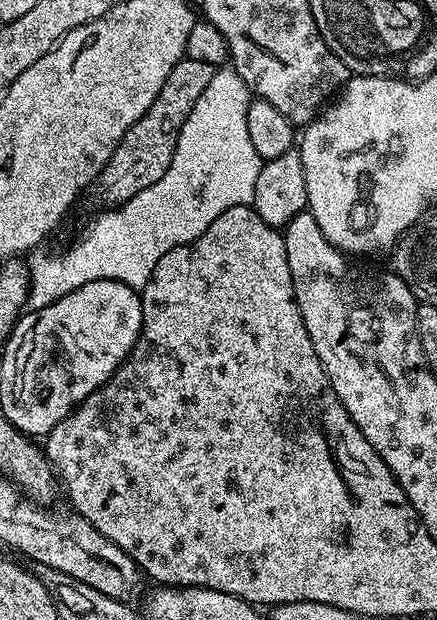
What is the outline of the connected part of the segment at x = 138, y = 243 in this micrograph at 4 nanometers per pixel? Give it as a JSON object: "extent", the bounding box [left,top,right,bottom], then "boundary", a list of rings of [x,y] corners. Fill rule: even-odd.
{"extent":[27,67,262,310],"boundary":[[[231,67],[217,68],[210,79],[210,87],[206,87],[206,91],[202,91],[202,96],[198,98],[198,103],[194,103],[194,111],[190,111],[190,119],[186,119],[186,123],[178,135],[176,150],[174,151],[172,162],[166,171],[166,175],[162,175],[162,179],[158,179],[158,183],[146,187],[146,191],[138,191],[138,195],[134,195],[134,199],[130,199],[124,205],[105,208],[103,210],[105,213],[98,214],[89,223],[88,230],[84,233],[84,238],[81,241],[74,242],[72,249],[66,250],[64,254],[56,253],[51,257],[50,254],[44,253],[41,257],[33,256],[31,258],[33,261],[30,261],[27,308],[33,310],[46,307],[50,303],[62,299],[62,295],[70,295],[70,291],[78,291],[78,287],[82,287],[86,283],[97,281],[98,279],[110,279],[118,283],[126,283],[131,289],[137,291],[144,289],[150,279],[150,275],[154,271],[154,267],[158,263],[158,259],[162,259],[162,255],[166,255],[166,251],[174,251],[174,247],[185,245],[194,239],[198,239],[198,235],[202,235],[202,231],[206,231],[206,227],[210,227],[210,223],[214,223],[214,219],[218,219],[218,215],[222,215],[222,211],[230,211],[230,207],[238,207],[239,205],[251,205],[254,199],[254,183],[258,183],[258,171],[262,164],[258,151],[254,151],[254,143],[250,143],[250,131],[246,131],[248,104],[253,99],[253,94],[246,87],[242,75],[238,75],[236,70]]]}

